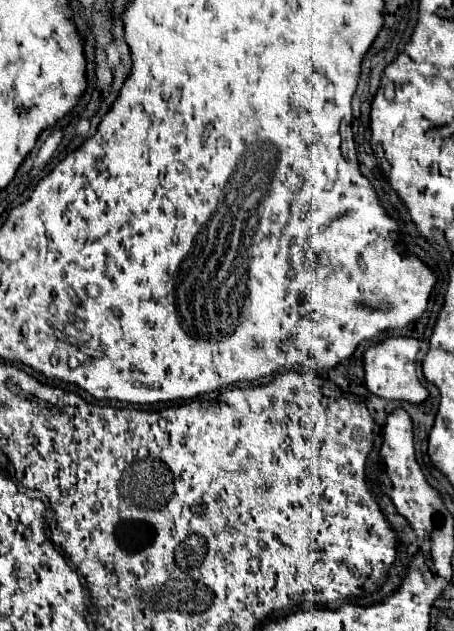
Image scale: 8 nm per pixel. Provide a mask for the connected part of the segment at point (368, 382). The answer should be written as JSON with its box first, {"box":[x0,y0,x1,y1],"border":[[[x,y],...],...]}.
{"box":[363,336,429,404],"border":[[[391,336],[381,340],[375,346],[363,350],[363,370],[365,370],[365,386],[371,394],[385,400],[401,400],[411,404],[421,404],[427,400],[429,392],[423,388],[415,374],[415,356],[419,352],[419,342],[415,338]]]}

